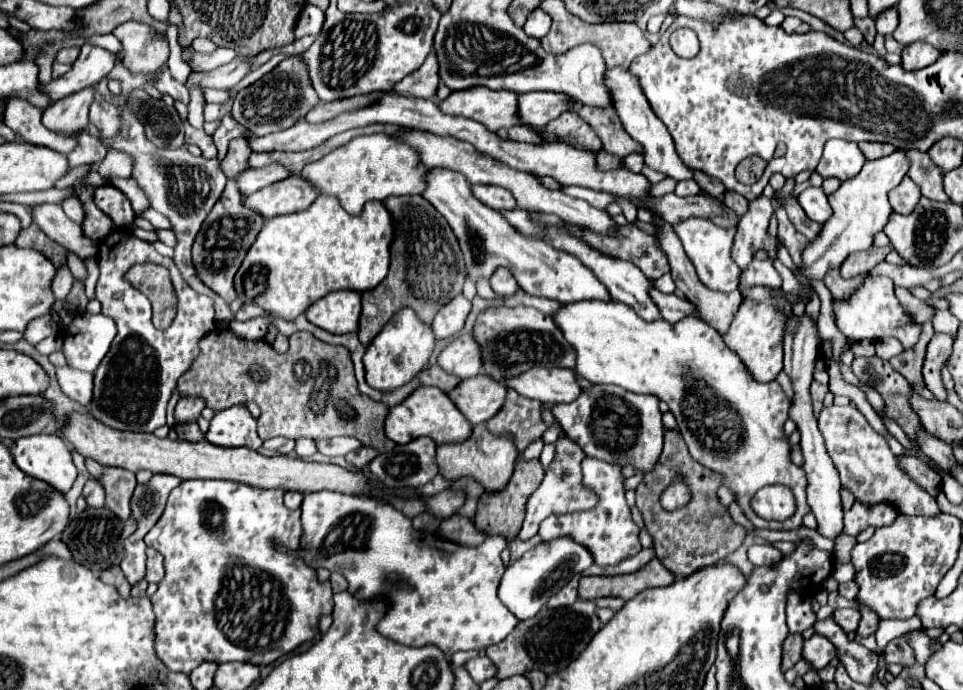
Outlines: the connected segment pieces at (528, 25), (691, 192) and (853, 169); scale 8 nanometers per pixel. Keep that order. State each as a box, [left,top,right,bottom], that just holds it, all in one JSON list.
[[523,8,551,38],[675,178,701,196],[817,140,867,180]]

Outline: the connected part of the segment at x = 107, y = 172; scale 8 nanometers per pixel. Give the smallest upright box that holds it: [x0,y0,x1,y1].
[99,150,133,182]

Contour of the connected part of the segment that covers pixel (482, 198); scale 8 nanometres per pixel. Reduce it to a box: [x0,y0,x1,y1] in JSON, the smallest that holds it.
[471,184,515,210]

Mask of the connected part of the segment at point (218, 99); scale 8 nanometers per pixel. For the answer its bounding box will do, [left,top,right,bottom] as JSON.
[204,88,229,103]

